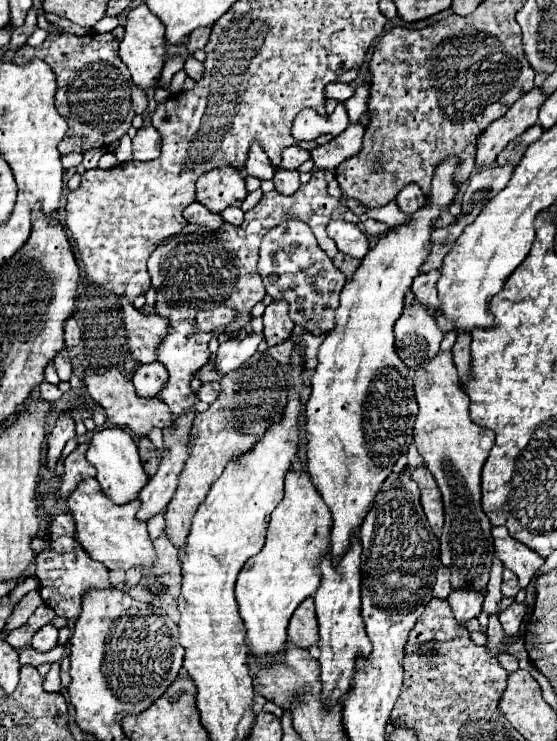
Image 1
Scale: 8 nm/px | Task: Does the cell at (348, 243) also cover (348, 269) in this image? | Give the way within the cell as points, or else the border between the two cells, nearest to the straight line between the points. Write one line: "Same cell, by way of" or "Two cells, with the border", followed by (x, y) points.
Two cells, with the border (339, 251), (343, 252), (344, 254), (347, 254), (348, 256), (353, 256), (354, 258), (361, 259)

